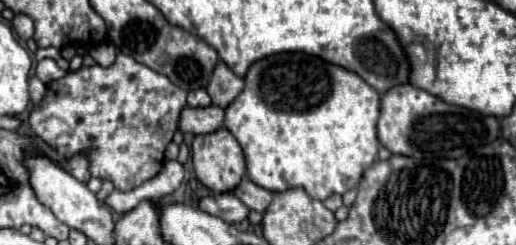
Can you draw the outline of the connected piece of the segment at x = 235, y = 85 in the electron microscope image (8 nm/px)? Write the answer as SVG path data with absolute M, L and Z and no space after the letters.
M218 62L206 90L208 90L214 106L226 108L242 92L242 86L244 86L244 80L240 76L236 76L224 62Z

